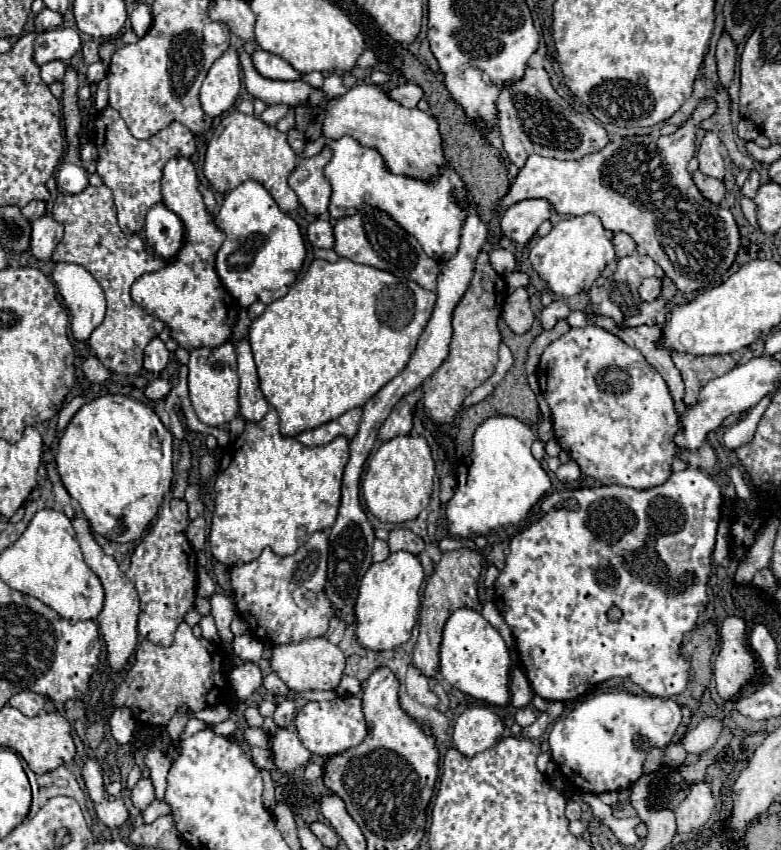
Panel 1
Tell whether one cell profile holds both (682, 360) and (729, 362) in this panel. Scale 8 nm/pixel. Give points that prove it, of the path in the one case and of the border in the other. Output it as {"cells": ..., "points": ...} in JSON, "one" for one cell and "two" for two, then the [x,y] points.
{"cells":"one","points":[[683,361]]}

